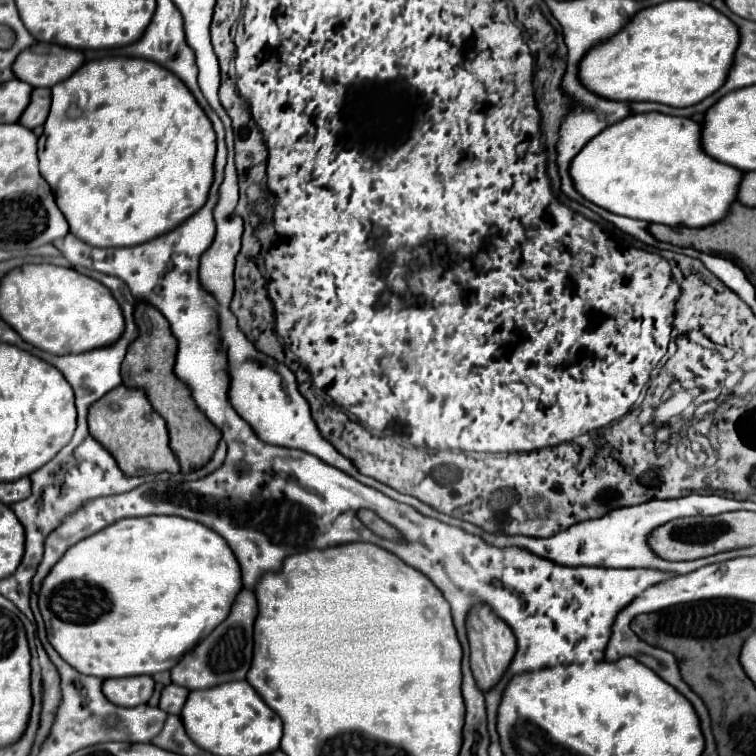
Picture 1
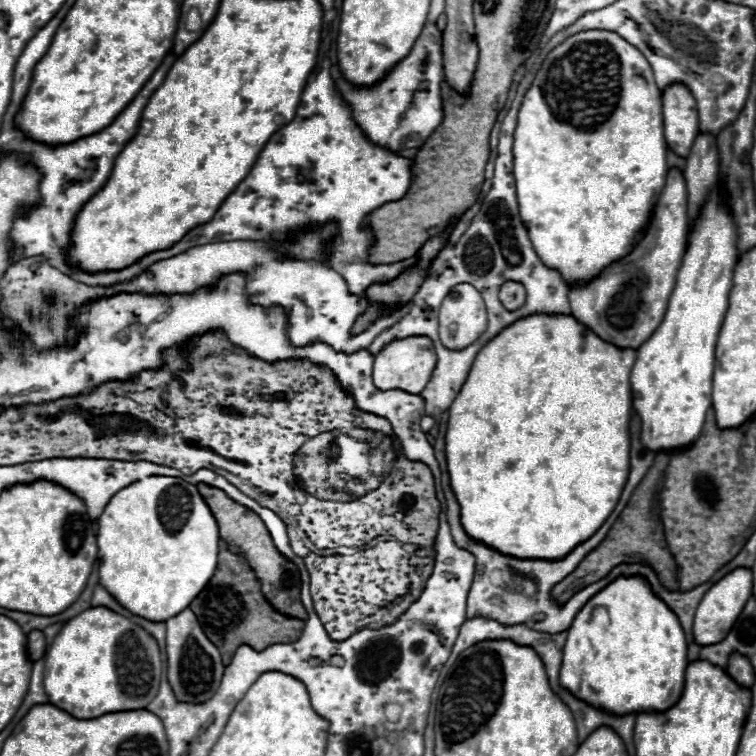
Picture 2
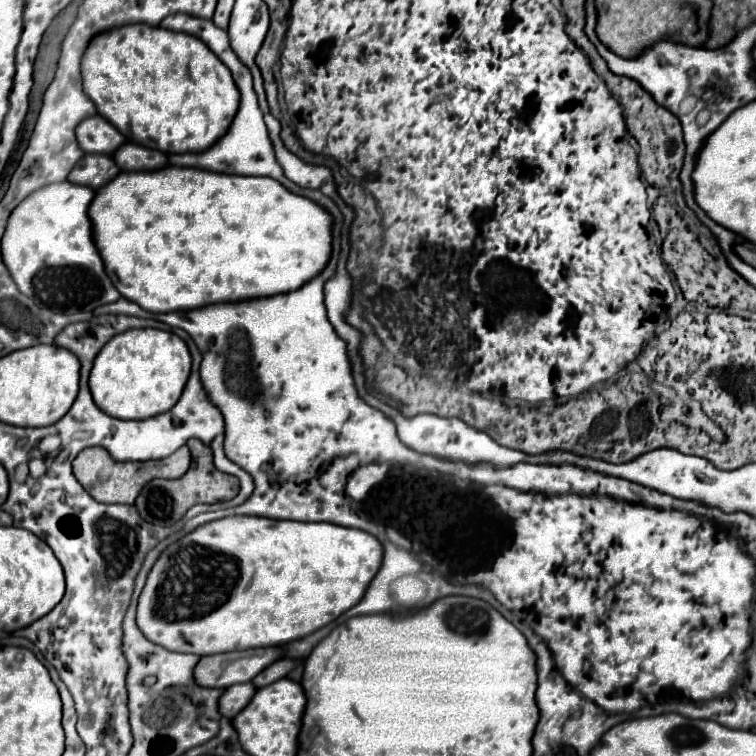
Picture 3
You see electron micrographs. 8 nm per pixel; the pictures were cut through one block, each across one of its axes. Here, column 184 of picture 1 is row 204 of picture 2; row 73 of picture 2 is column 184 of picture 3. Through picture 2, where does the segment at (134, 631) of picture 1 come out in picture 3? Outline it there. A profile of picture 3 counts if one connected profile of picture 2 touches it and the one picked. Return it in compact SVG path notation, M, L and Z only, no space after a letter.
M254 516L214 520L162 552L140 594L136 622L148 640L172 652L208 656L252 646L282 646L320 630L356 606L380 570L382 556L380 540L358 528Z

